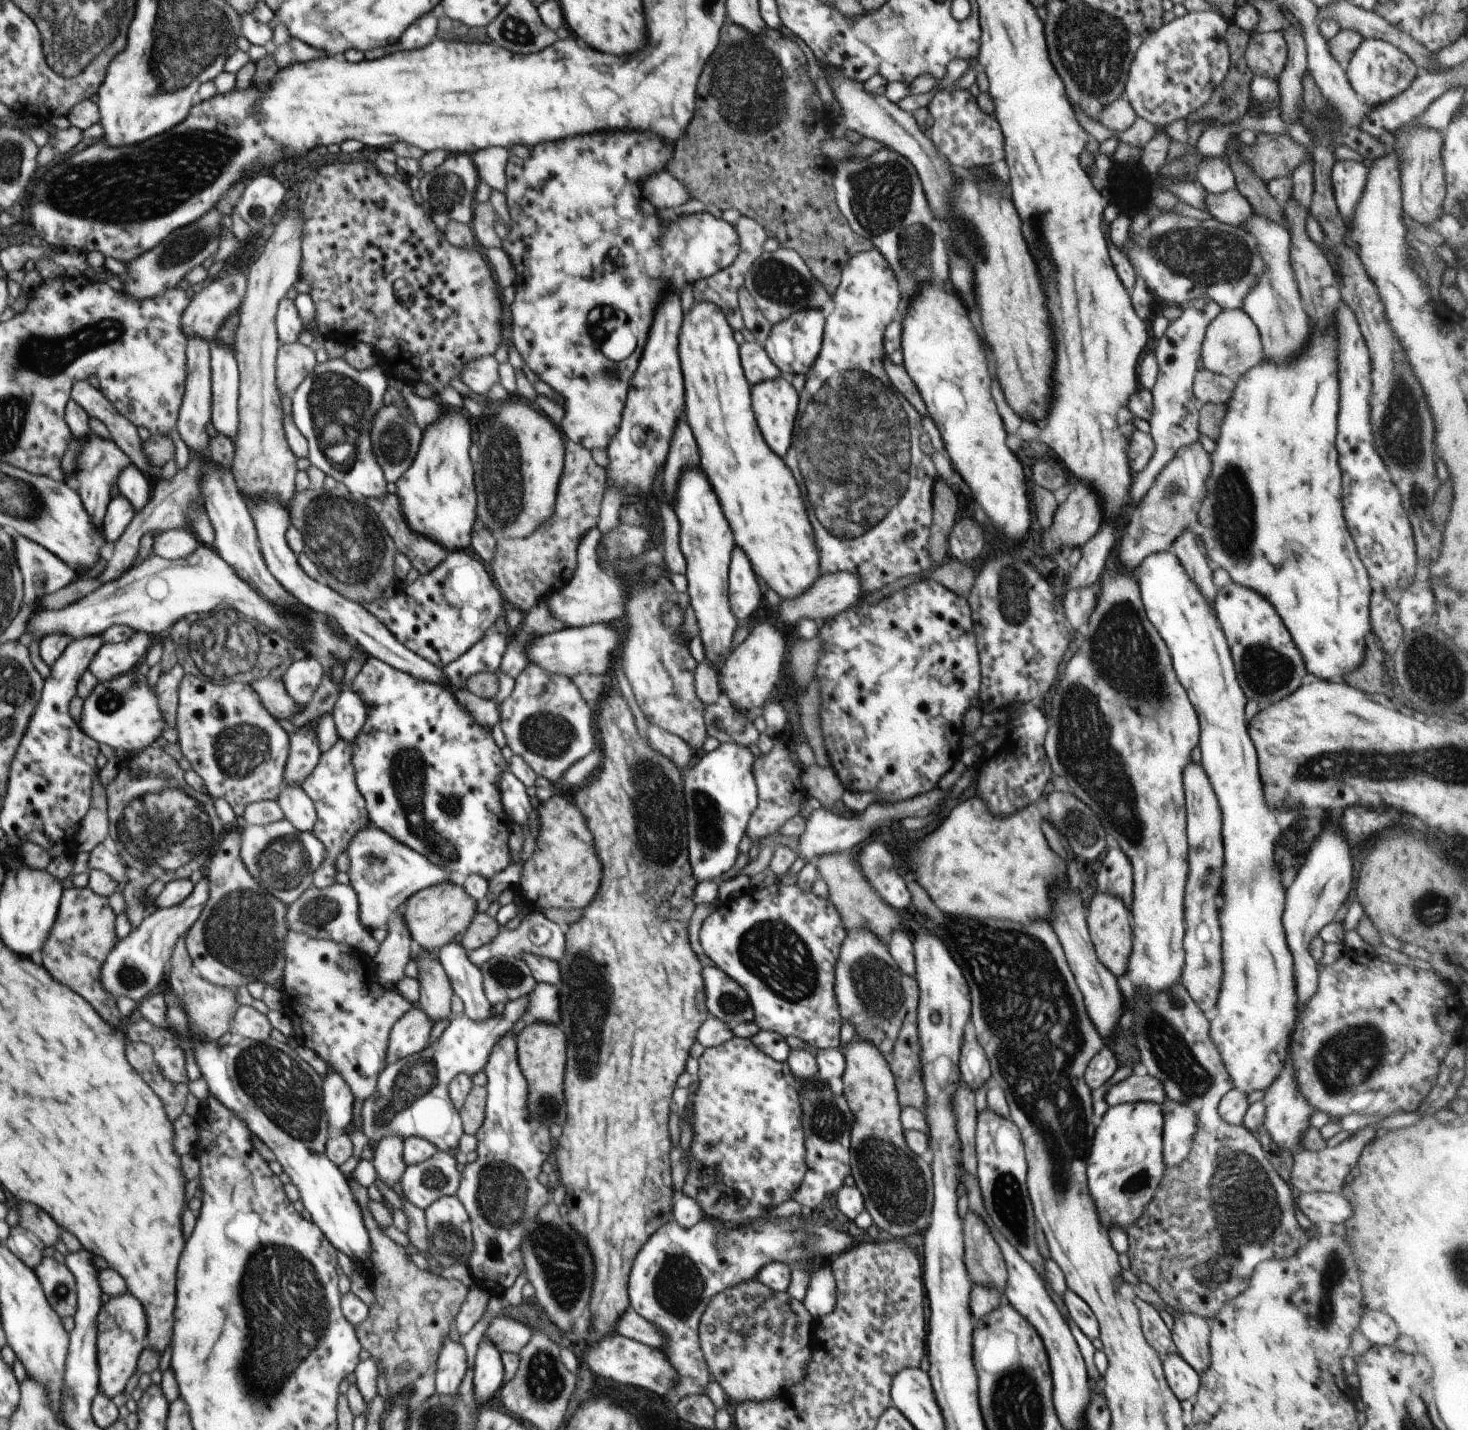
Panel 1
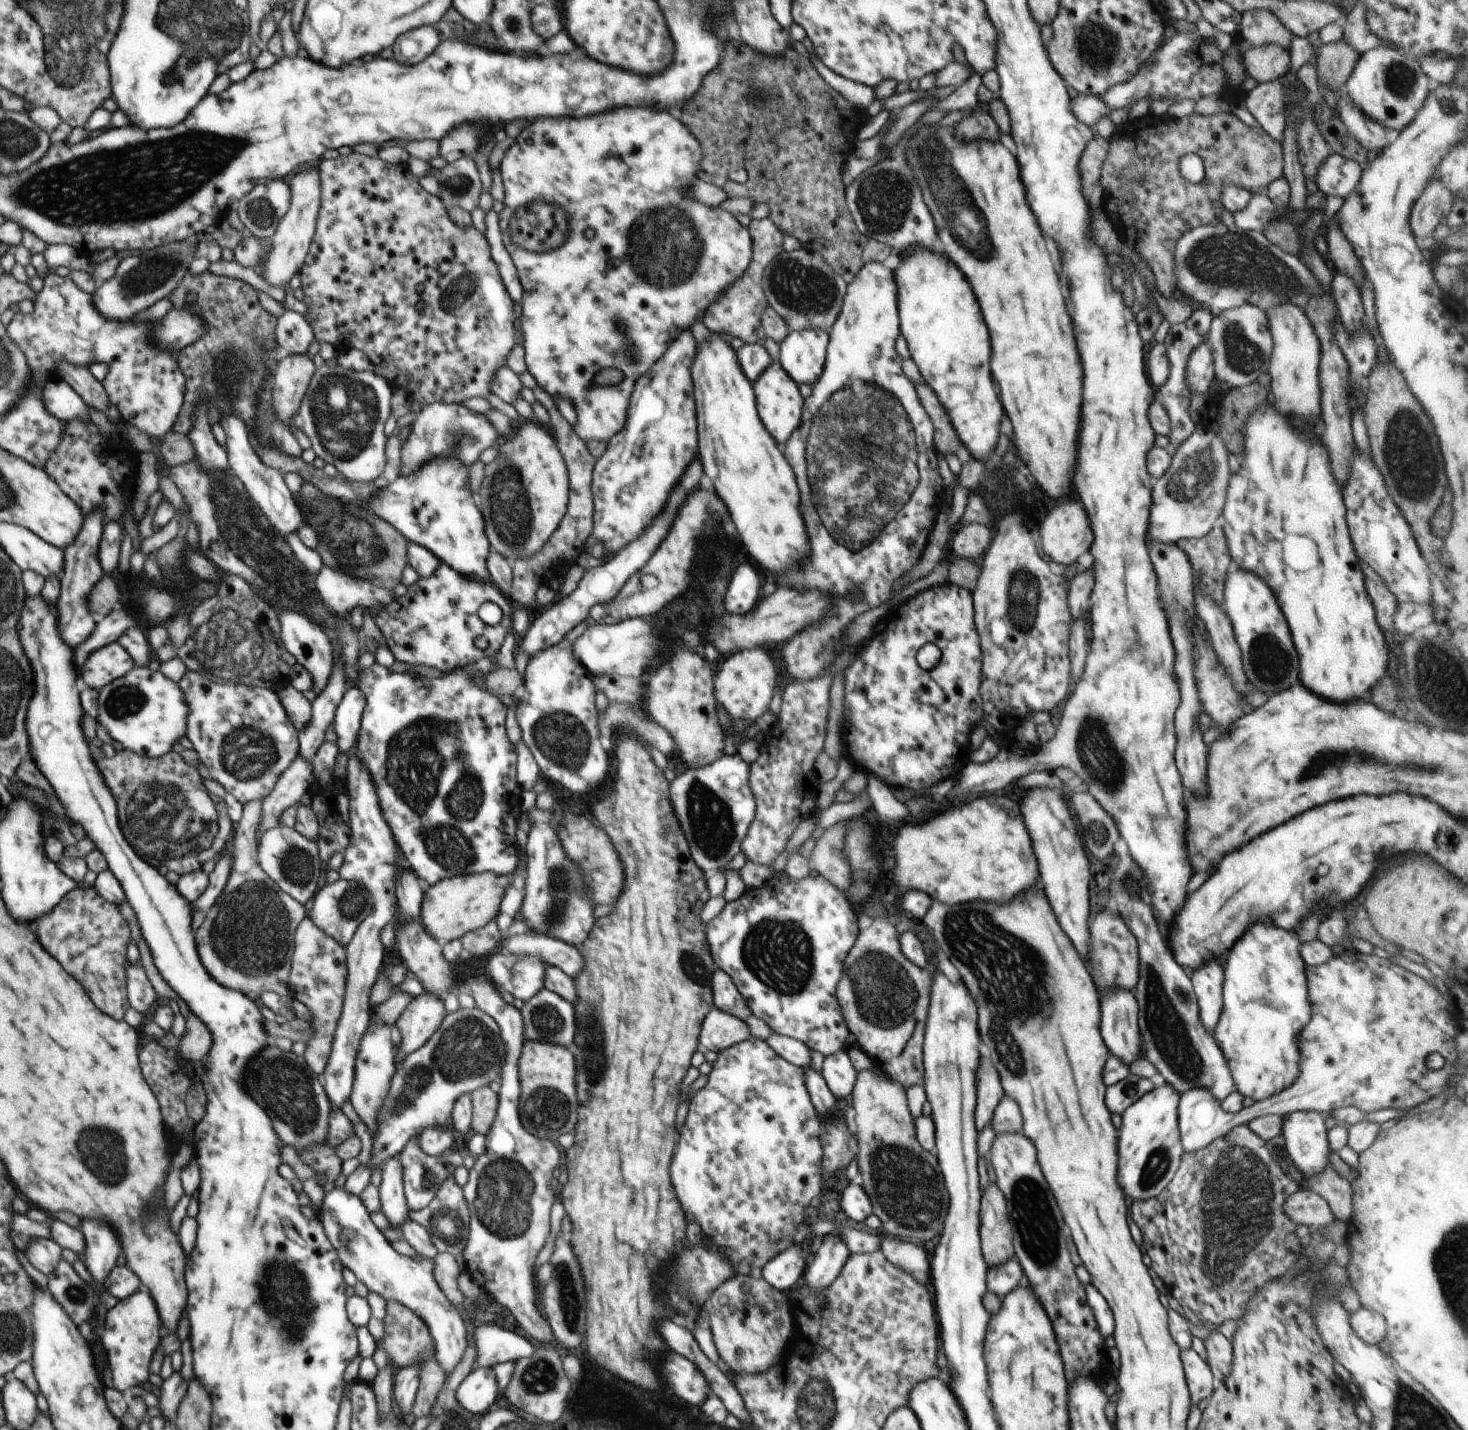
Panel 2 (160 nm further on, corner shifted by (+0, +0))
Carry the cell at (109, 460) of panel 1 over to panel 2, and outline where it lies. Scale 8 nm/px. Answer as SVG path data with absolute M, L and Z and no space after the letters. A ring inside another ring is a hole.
M96 510L88 513L86 522L76 538L76 542L63 550L65 563L61 576L61 593L56 606L59 608L59 629L64 642L75 649L80 646L95 631L97 621L89 609L89 596L94 585L105 575L100 566L97 552L103 533L103 520L101 512Z

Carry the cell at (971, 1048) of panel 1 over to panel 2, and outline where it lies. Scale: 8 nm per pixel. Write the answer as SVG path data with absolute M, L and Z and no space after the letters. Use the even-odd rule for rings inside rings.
M982 1061L977 1070L977 1103L975 1108L975 1125L981 1133L990 1127L994 1111L1004 1096L998 1072L986 1067Z

